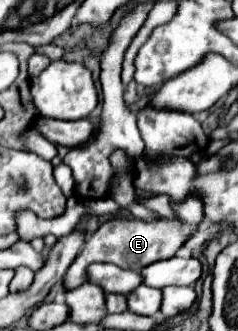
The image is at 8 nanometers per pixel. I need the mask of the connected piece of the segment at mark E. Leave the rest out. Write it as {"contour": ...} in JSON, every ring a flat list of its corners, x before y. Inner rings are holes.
{"contour":[[189,196,183,204,173,204,175,212,179,214,179,220,155,220,155,222,143,222,143,220,109,220,101,224,101,228,85,240,83,250,75,258,75,262,69,266,63,286,65,290,73,290,87,282,87,266,95,262,111,262,125,270,141,270,143,266,149,266,151,262,167,260,175,256,175,252,183,246,183,242,189,238,193,230,197,230,199,222,203,220,203,202,195,196]]}

